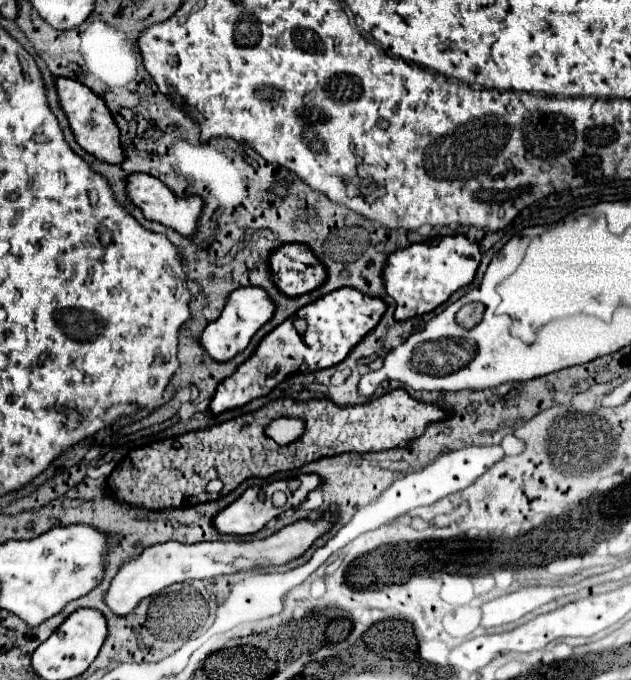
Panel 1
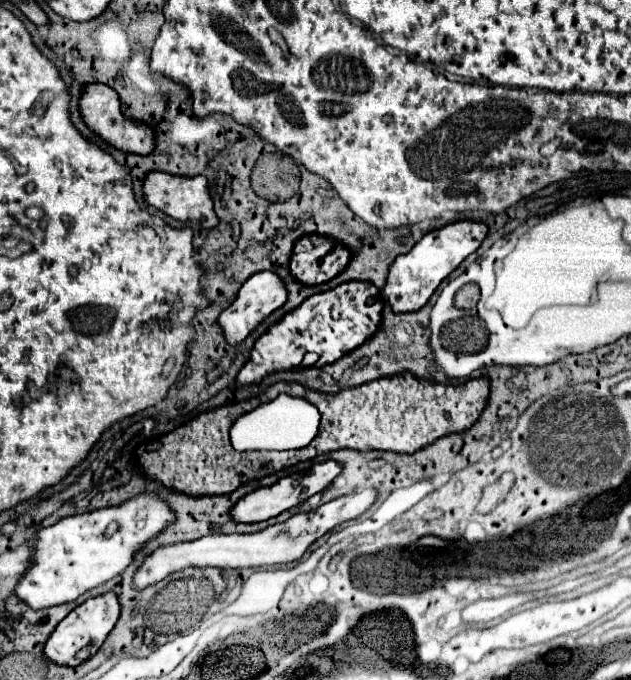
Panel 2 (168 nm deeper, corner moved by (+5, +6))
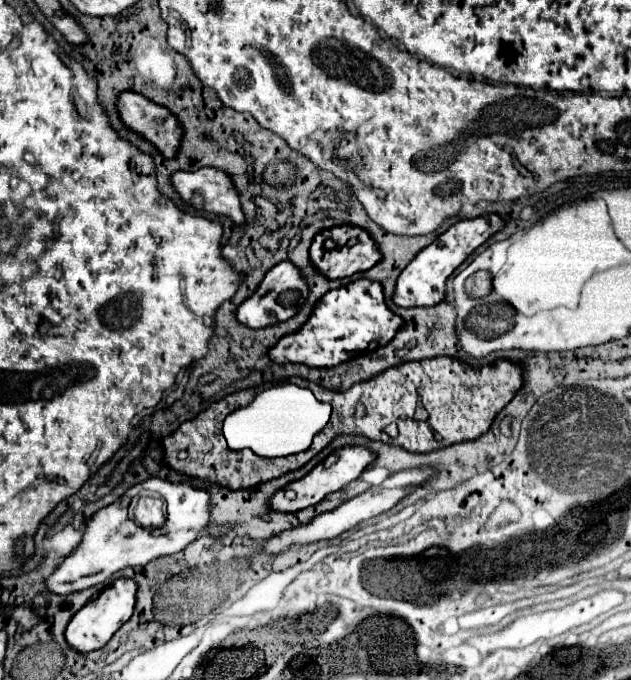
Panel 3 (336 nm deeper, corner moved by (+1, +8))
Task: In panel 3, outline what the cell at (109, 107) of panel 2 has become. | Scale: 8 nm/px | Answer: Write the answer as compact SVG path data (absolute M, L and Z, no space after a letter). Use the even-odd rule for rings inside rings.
M125 90L117 98L117 112L129 130L151 142L165 158L175 156L181 140L181 126L167 108L153 104L137 92Z

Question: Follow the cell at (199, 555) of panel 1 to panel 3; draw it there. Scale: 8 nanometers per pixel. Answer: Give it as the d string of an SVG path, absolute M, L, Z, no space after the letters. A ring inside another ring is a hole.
M423 468L423 470L401 470L401 472L395 472L391 474L383 484L379 486L371 486L369 490L361 492L359 496L343 502L341 506L337 506L335 510L331 512L323 512L323 514L317 514L311 522L307 524L299 524L295 528L289 528L289 530L283 530L267 540L261 542L261 552L267 554L267 556L277 556L281 552L285 552L287 548L291 546L307 546L307 544L315 544L315 542L321 542L321 540L331 540L331 538L337 538L339 534L355 528L359 522L363 520L369 520L369 518L375 518L383 512L387 512L389 508L393 508L405 494L409 494L409 490L417 484L423 484L429 476L433 474L431 468Z

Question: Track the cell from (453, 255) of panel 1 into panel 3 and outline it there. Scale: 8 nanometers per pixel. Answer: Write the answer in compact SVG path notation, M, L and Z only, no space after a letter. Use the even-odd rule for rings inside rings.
M497 214L491 216L479 216L471 220L461 220L453 224L447 232L437 236L429 246L425 246L399 274L397 286L393 292L393 302L397 306L409 308L409 306L433 306L443 300L445 294L445 280L453 274L453 270L477 248L481 246L489 236L493 236L497 230L503 228L503 220Z

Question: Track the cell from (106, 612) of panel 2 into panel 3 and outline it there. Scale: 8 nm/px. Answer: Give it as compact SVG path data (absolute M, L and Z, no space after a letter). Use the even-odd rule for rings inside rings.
M119 578L115 582L111 582L105 590L101 590L99 594L95 594L69 622L67 630L65 630L65 640L67 644L75 650L75 652L91 652L97 650L101 646L105 646L111 636L131 618L133 614L133 606L135 606L135 594L137 594L137 584L133 580L125 580Z

